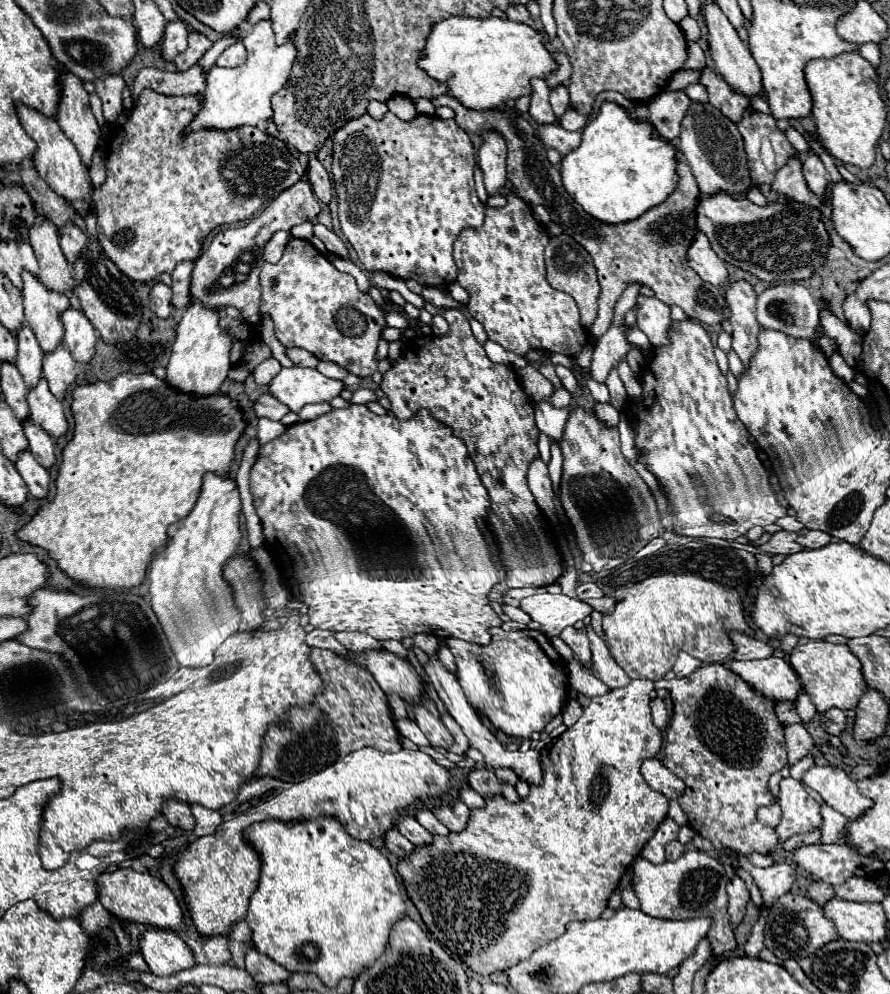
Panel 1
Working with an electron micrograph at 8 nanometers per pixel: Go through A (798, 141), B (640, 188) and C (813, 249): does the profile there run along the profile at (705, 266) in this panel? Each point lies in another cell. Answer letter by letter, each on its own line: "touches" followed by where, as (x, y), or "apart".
A: apart
B: apart
C: touches (713, 249)

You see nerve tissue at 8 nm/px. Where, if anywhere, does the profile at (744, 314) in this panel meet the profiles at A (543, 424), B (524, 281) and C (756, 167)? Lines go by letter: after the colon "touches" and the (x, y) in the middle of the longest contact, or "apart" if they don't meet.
A: apart
B: apart
C: apart

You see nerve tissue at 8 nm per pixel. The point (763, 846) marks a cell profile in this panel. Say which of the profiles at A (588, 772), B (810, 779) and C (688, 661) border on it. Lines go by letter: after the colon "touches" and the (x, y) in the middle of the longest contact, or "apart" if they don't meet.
A: touches (663, 742)
B: apart
C: touches (689, 673)

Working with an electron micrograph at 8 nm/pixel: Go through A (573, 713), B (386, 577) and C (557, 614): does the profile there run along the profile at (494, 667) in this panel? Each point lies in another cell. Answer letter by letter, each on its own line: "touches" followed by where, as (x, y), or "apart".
A: touches (563, 705)
B: touches (474, 642)
C: touches (544, 634)

